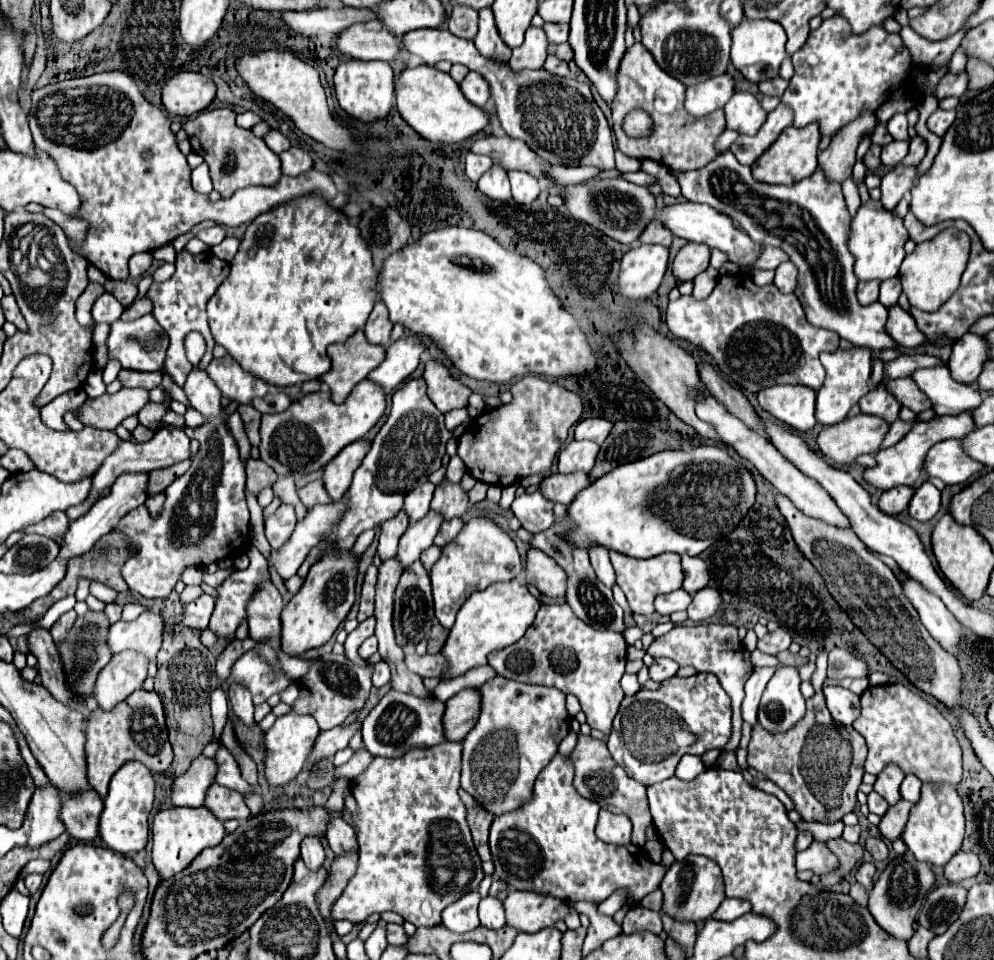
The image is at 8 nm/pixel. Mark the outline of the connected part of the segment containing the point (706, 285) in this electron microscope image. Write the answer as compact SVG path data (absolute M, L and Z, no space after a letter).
M712 266L706 268L702 274L698 274L698 276L694 278L692 298L696 298L696 300L708 298L708 294L712 292L712 288L714 288L714 284L716 284L716 278L718 278L718 270L714 270Z

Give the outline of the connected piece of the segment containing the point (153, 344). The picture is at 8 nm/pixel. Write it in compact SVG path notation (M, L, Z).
M146 314L144 318L138 318L136 322L114 322L110 326L108 334L108 358L118 360L122 368L126 370L138 370L138 372L156 372L164 364L164 352L166 352L166 334L160 328L160 324L152 318L152 314Z

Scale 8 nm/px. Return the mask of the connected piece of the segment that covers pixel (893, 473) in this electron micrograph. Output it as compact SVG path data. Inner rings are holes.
M962 412L962 414L956 414L956 416L934 416L932 420L928 422L916 422L912 426L912 430L894 446L886 448L886 450L880 450L876 454L876 466L874 468L866 468L864 472L864 478L880 488L880 490L888 490L888 488L896 488L896 486L912 486L912 488L918 488L922 482L928 480L928 476L924 474L924 468L922 468L922 462L924 462L924 454L936 444L936 442L942 442L942 440L948 440L948 438L960 438L962 434L968 434L976 428L974 424L974 418L972 418L972 412Z

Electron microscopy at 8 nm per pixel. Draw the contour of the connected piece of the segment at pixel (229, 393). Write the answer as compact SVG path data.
M228 356L212 360L206 368L206 374L218 386L222 396L238 404L252 404L254 398L264 398L268 392L266 382L244 374L244 370L240 370L240 364L232 362L232 358Z

